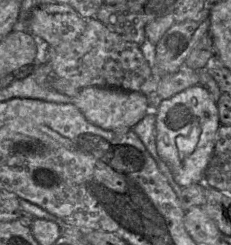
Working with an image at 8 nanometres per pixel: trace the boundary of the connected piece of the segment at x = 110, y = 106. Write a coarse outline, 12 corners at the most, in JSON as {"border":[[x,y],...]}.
{"border":[[86,87],[73,104],[104,130],[130,130],[147,113],[135,91]]}

